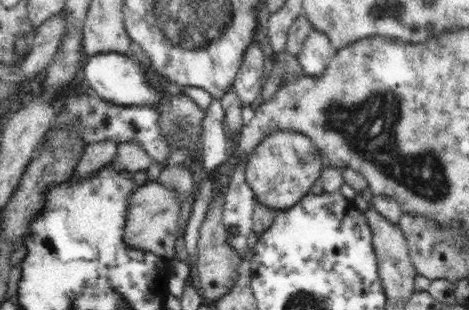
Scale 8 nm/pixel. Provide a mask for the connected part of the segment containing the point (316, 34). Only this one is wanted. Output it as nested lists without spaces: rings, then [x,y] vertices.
[[[313,29],[297,55],[298,64],[303,69],[304,75],[319,76],[325,72],[328,62],[336,52],[327,35]]]

